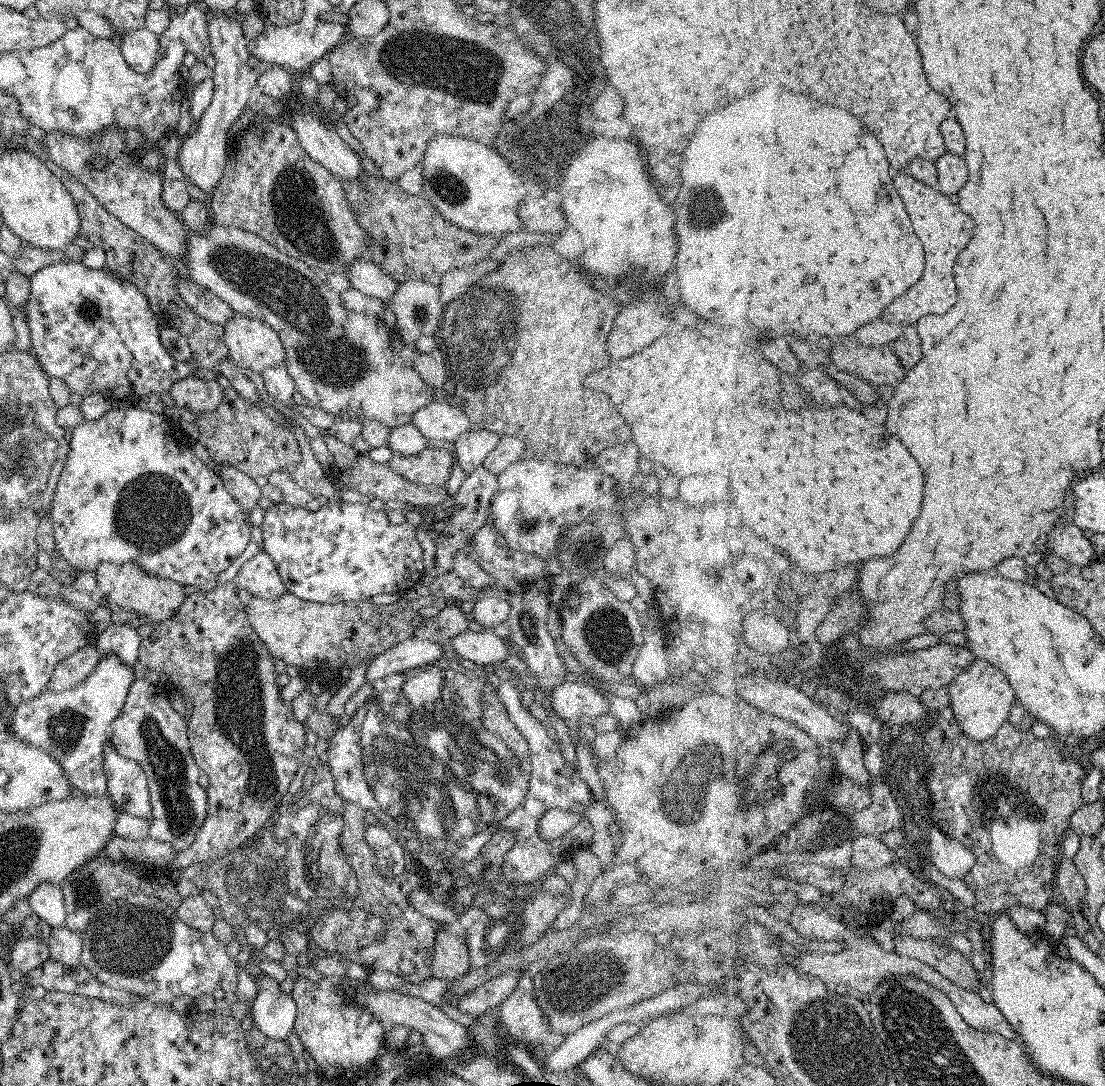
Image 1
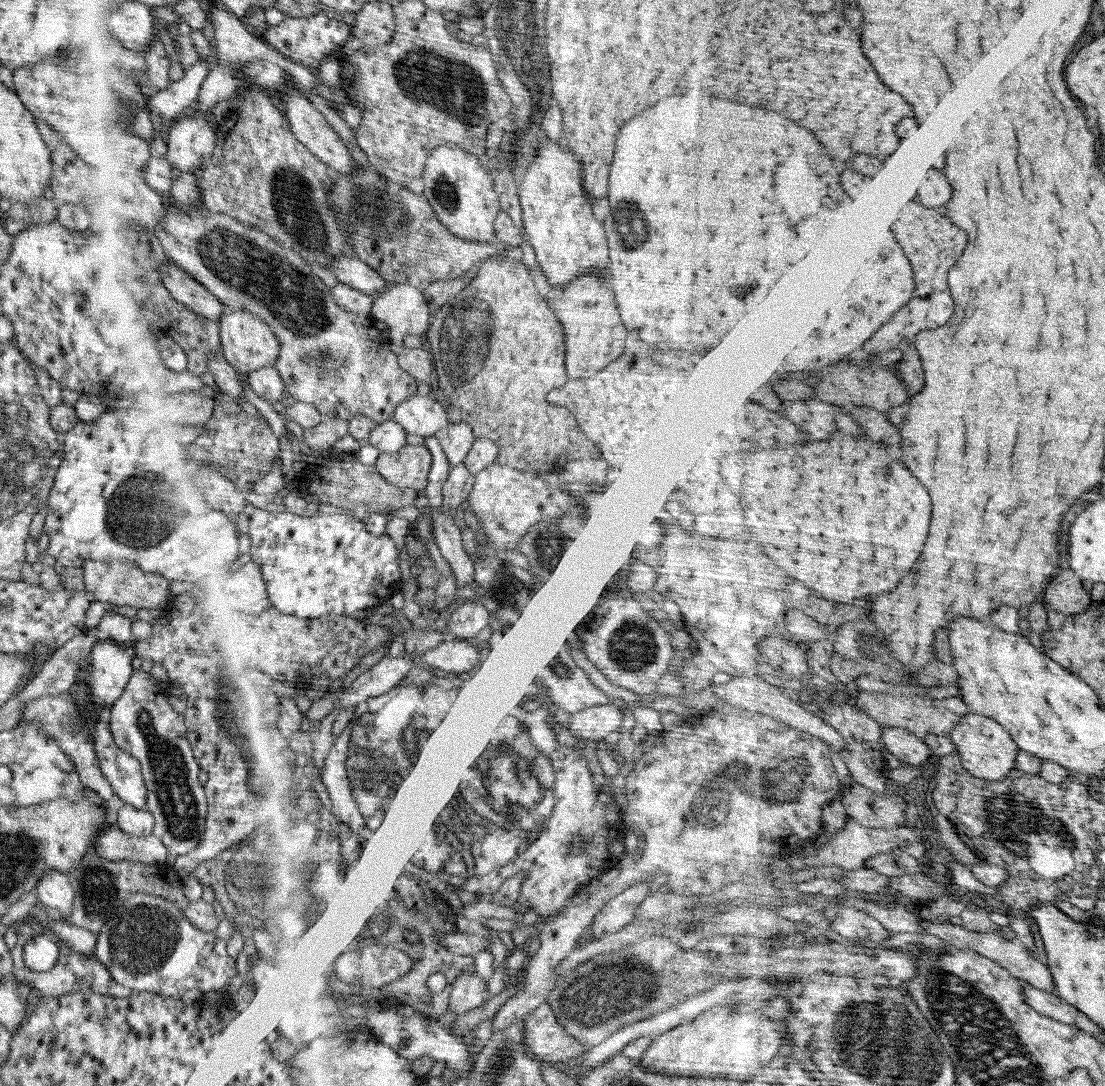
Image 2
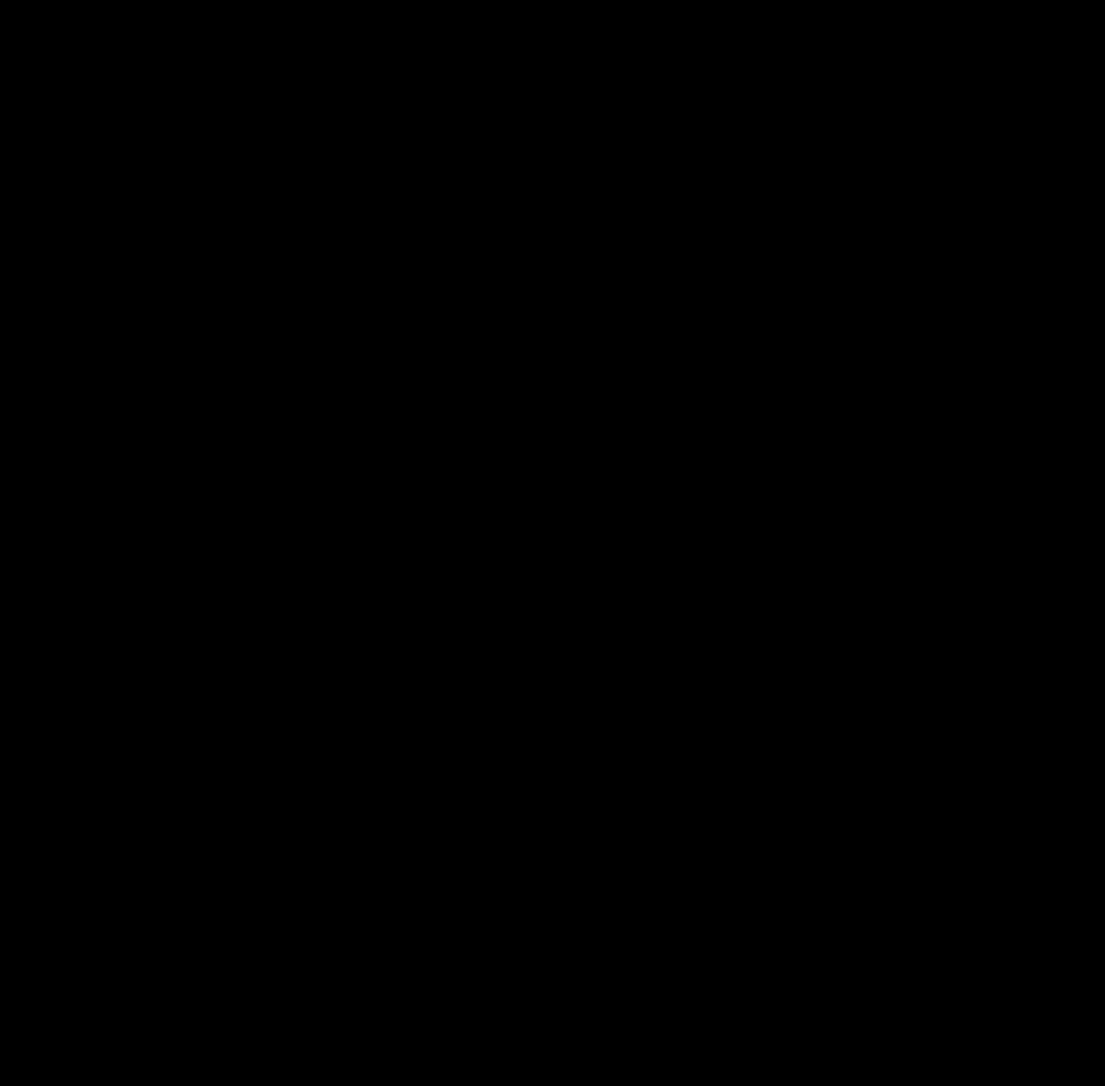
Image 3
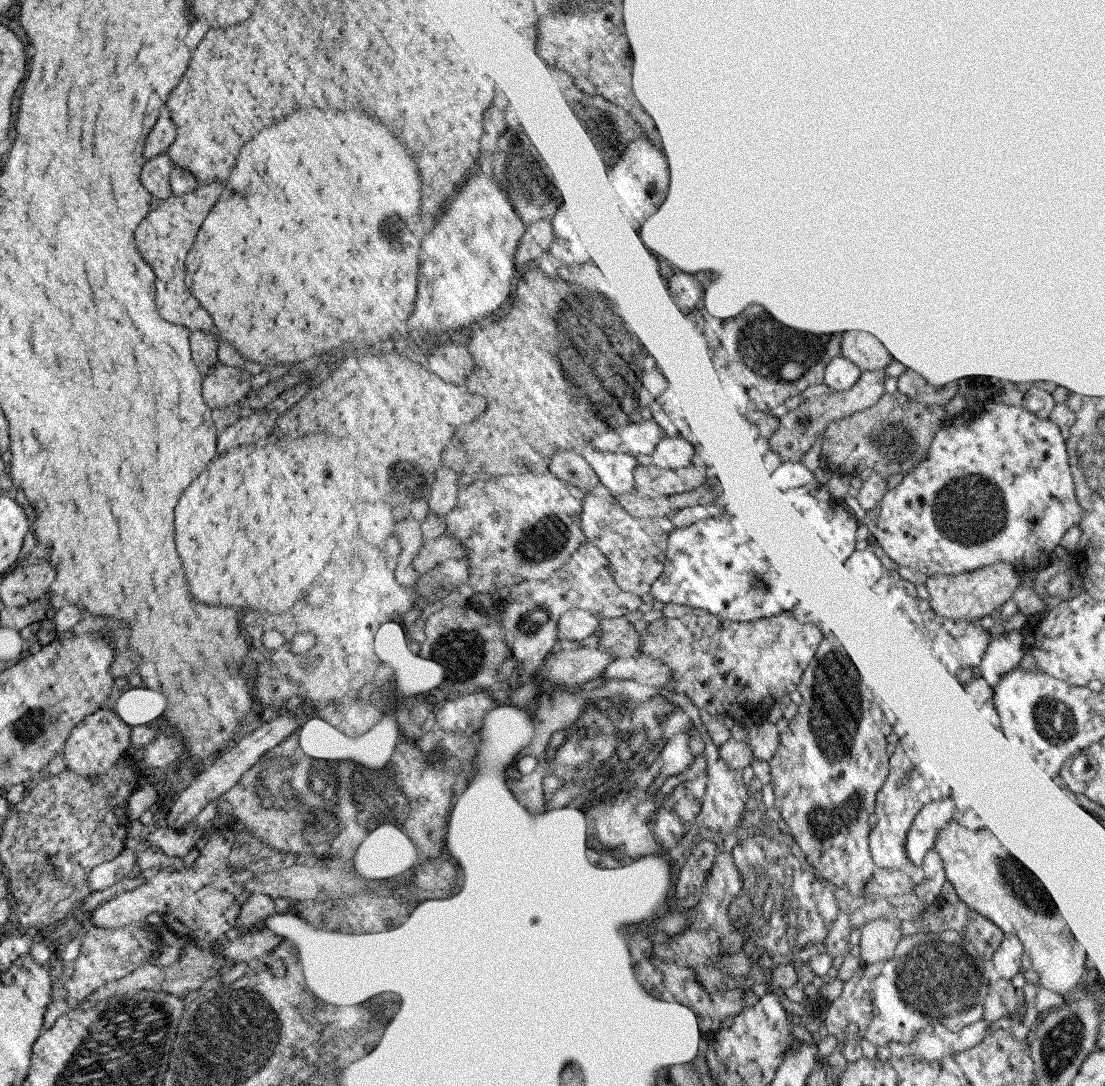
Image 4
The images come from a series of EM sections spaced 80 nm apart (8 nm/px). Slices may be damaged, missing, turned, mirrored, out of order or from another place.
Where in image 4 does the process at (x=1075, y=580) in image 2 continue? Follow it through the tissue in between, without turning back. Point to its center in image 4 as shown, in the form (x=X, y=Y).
(x=24, y=586)

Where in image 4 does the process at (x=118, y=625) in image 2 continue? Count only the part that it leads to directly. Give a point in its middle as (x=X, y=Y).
(x=1007, y=651)

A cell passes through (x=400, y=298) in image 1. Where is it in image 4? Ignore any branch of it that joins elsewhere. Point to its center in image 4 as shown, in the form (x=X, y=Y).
(x=686, y=289)

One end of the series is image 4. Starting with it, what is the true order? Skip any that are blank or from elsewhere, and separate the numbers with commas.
4, 1, 2

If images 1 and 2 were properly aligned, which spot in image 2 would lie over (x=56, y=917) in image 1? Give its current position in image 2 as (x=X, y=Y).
(x=69, y=917)

